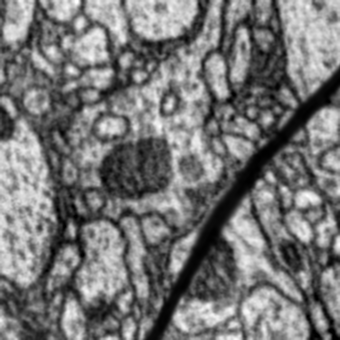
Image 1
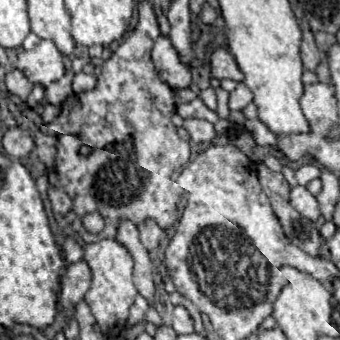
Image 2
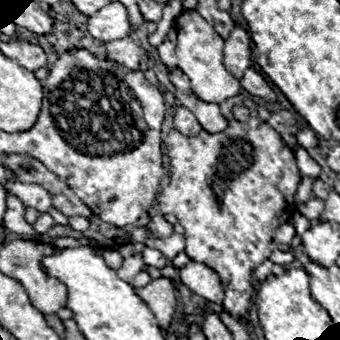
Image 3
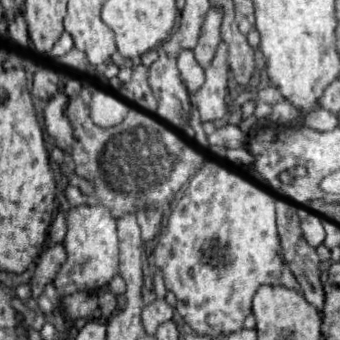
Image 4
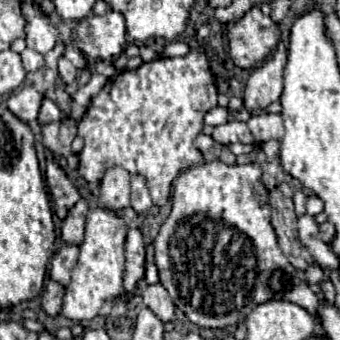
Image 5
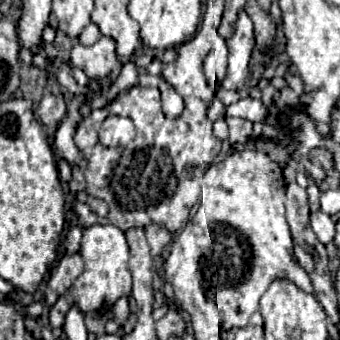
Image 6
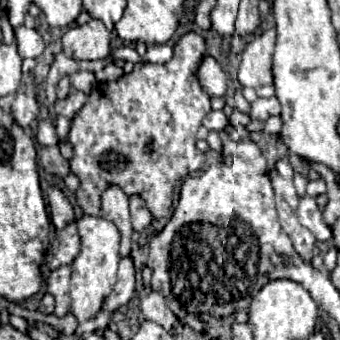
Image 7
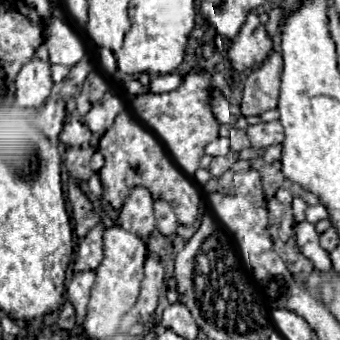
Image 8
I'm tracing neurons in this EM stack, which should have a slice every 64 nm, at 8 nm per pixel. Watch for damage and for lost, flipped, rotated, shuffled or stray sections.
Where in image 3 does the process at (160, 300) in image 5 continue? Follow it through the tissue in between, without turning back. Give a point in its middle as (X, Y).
(125, 52)

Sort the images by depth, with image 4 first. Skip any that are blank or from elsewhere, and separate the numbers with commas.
4, 6, 1, 2, 3, 7, 8, 5

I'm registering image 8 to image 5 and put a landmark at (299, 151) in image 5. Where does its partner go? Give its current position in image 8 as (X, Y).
(300, 155)

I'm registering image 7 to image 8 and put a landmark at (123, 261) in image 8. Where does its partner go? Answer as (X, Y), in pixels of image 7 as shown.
(102, 247)

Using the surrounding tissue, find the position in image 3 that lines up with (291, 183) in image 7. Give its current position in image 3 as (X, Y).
(69, 216)

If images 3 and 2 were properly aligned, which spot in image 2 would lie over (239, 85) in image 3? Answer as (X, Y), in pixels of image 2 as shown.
(87, 247)

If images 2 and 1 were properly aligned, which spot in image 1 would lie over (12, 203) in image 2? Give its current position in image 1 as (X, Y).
(18, 160)

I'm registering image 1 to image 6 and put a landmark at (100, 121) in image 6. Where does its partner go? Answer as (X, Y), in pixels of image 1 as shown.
(92, 117)

